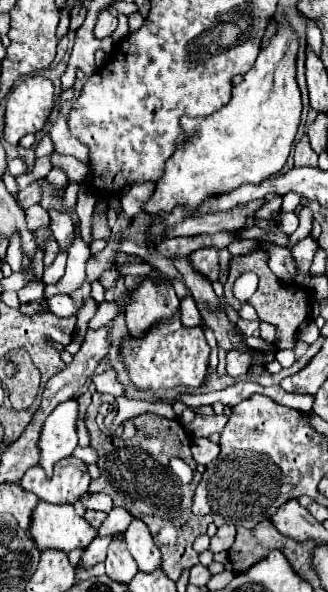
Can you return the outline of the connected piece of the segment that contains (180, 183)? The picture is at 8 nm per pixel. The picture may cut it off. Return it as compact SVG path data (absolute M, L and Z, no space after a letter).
M280 16L276 20L276 32L270 38L270 44L260 52L250 72L244 74L244 82L234 86L230 102L222 106L218 112L214 112L212 116L208 116L206 120L202 118L196 120L188 116L180 120L180 126L184 128L188 142L178 146L172 158L166 160L166 172L156 182L156 192L144 206L146 212L152 212L152 214L160 210L170 212L176 204L196 208L210 194L230 192L248 182L258 184L264 178L276 174L284 166L290 154L290 146L294 142L298 124L300 124L300 114L302 114L302 98L300 98L300 88L296 84L296 56L298 56L298 34L288 24L288 20Z

